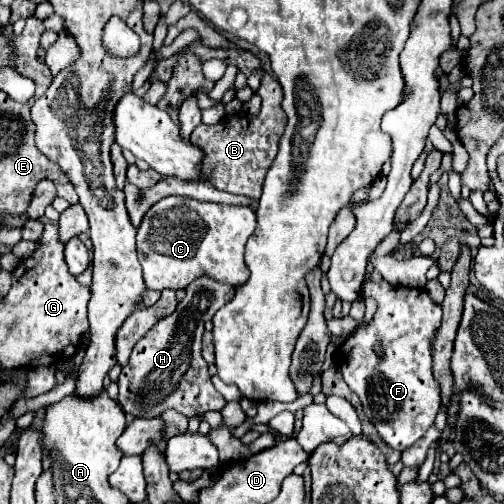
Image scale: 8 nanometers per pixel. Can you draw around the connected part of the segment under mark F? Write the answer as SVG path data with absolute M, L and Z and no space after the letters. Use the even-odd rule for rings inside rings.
M386 280L374 284L366 282L364 286L370 286L370 292L374 292L374 298L378 300L378 310L374 314L374 320L354 332L340 348L338 348L338 368L344 374L346 384L350 390L360 398L364 414L372 420L382 440L396 452L404 452L410 448L418 438L424 436L424 432L434 424L434 418L440 410L440 386L432 378L432 336L442 320L442 306L436 304L426 290L422 288L406 288L406 286L392 286ZM382 344L382 356L376 354L374 346Z

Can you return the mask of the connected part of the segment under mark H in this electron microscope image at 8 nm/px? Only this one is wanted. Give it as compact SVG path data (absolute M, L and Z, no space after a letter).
M200 276L186 288L186 296L178 304L176 312L166 316L164 320L160 320L148 332L148 336L144 336L136 344L136 348L132 350L130 362L122 368L122 374L118 378L118 386L120 386L118 404L122 406L122 410L126 414L132 414L134 418L156 418L164 410L174 408L174 410L182 412L184 416L192 418L192 416L200 416L200 414L204 414L208 410L222 410L224 408L226 400L220 396L220 392L210 382L208 362L202 358L202 334L204 334L206 320L212 320L216 310L220 310L228 300L232 300L232 296L234 296L234 286L232 284L218 282L218 280L210 278L210 276Z

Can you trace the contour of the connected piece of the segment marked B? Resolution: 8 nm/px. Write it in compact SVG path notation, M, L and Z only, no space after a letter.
M264 74L258 94L262 96L262 108L256 118L250 116L226 116L216 126L200 124L192 132L192 142L204 150L206 176L218 190L230 194L244 194L258 200L268 168L278 152L278 140L286 128L286 114L282 110L282 88L274 76Z

